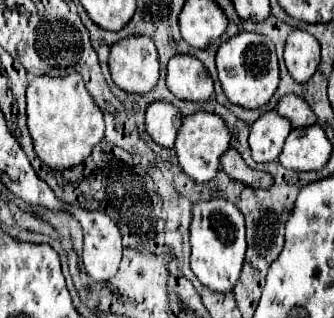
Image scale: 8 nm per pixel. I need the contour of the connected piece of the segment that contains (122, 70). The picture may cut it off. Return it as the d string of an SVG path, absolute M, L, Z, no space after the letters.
M128 36L110 48L112 80L130 94L146 94L160 76L158 52L148 36Z

